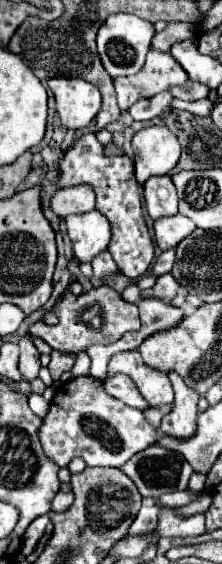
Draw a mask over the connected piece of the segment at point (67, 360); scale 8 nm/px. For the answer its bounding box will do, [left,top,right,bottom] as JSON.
[48,351,76,381]

